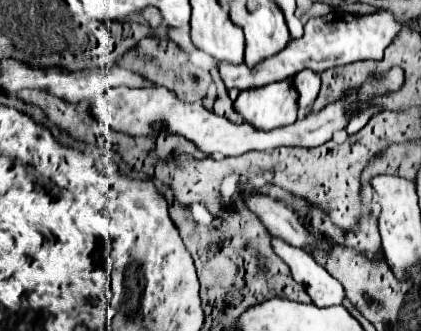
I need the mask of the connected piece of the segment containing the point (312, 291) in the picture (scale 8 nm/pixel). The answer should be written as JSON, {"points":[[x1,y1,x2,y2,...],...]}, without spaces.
{"points":[[279,237,273,239,273,249,291,267,293,279,307,289,317,307,343,305,343,285,337,279,333,279,307,251,291,247]]}

